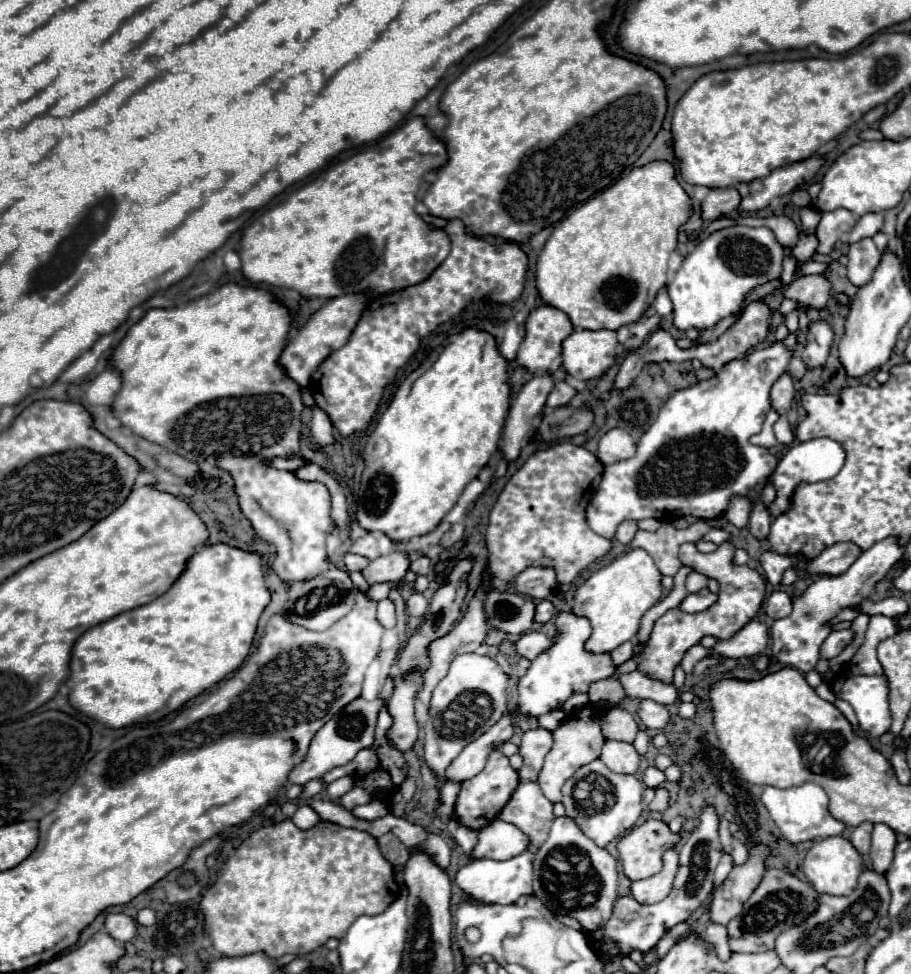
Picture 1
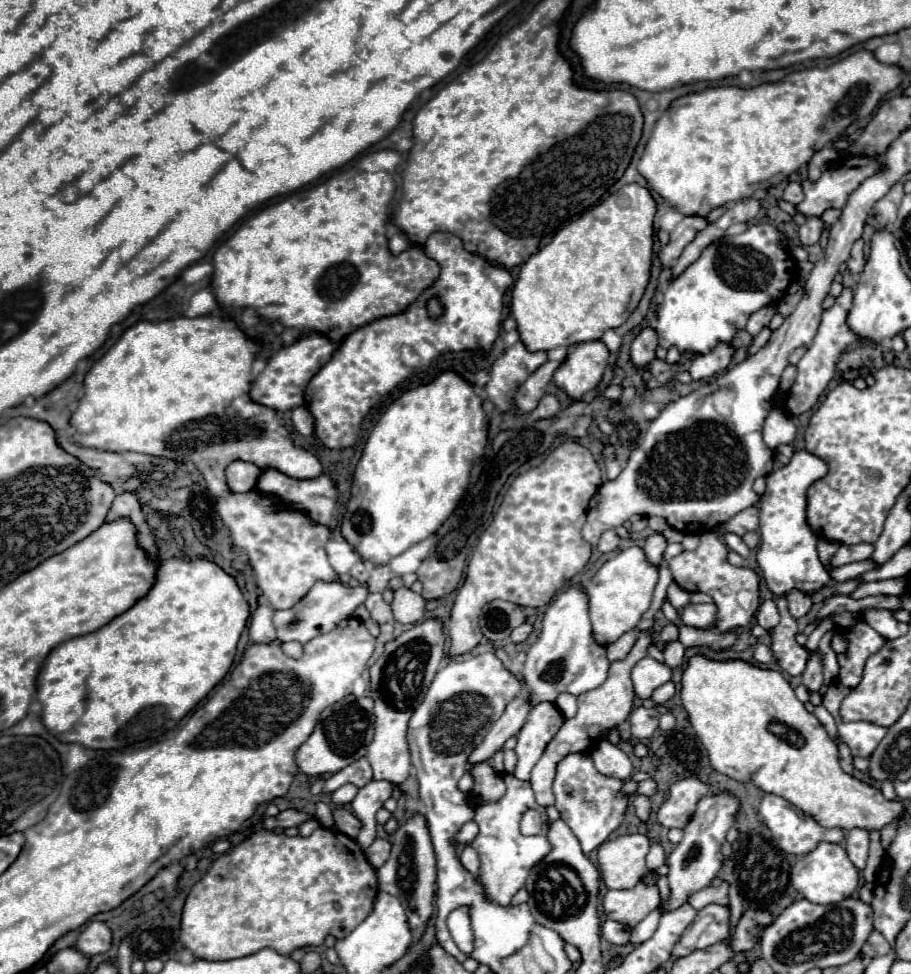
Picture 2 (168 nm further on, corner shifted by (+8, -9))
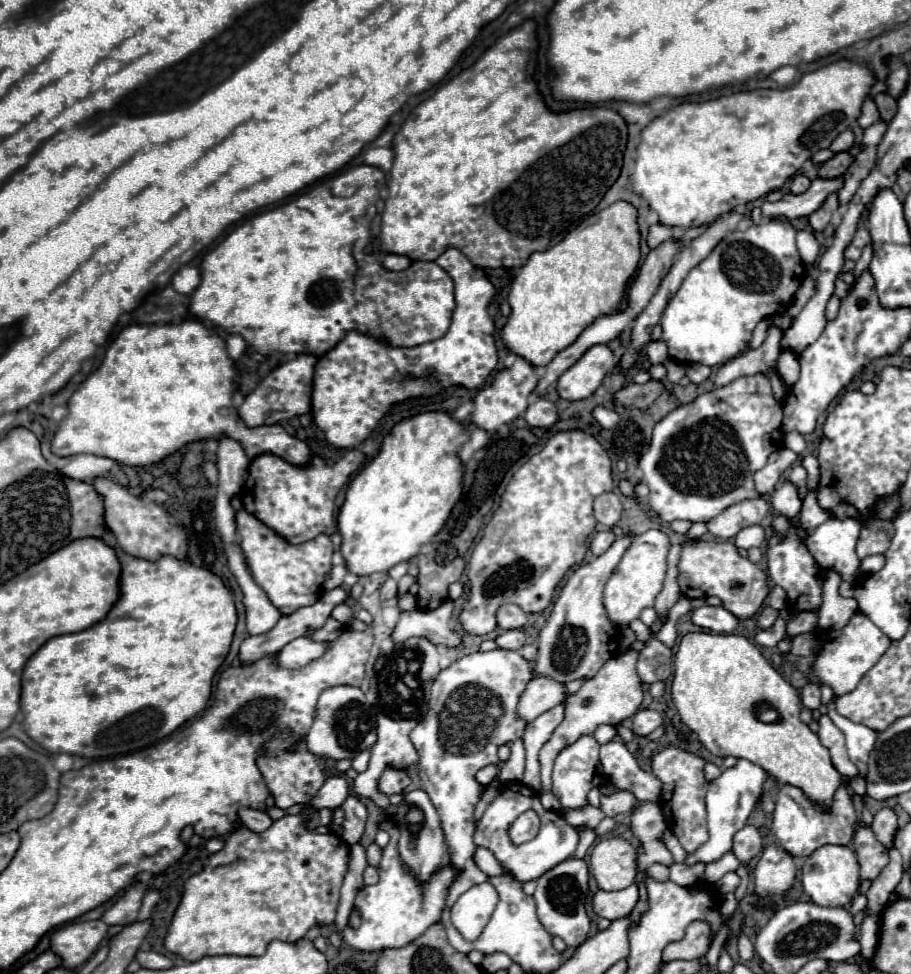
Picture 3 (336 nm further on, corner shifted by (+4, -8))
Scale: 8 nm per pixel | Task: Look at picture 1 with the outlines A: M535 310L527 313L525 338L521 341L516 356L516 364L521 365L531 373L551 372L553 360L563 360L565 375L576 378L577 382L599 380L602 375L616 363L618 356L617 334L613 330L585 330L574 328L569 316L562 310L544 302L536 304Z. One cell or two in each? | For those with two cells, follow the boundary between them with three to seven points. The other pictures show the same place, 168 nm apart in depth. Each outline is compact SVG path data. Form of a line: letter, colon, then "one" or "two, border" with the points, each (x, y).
A: two, border (574, 328), (561, 343), (559, 359)

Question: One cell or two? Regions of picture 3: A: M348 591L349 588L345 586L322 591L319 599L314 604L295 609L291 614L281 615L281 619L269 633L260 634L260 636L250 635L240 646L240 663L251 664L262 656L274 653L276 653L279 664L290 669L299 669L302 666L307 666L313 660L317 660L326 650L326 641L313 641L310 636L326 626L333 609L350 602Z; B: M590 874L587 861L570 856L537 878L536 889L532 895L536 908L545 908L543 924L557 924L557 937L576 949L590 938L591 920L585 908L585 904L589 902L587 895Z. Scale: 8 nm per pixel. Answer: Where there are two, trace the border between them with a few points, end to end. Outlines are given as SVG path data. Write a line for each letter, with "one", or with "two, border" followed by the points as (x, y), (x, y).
A: two, border (309, 638), (299, 636), (292, 639), (276, 653)
B: one

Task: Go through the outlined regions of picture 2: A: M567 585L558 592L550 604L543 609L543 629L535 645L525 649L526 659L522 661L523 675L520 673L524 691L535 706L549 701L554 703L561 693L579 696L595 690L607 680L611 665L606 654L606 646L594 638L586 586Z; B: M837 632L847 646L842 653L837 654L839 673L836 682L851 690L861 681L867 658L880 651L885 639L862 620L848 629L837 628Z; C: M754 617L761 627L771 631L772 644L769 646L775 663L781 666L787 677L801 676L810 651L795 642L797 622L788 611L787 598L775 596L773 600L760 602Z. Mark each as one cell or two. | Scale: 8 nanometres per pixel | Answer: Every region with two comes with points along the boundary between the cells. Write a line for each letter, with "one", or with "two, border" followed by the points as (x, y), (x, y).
A: one
B: one
C: two, border (773, 599), (778, 611), (779, 621), (770, 630)

